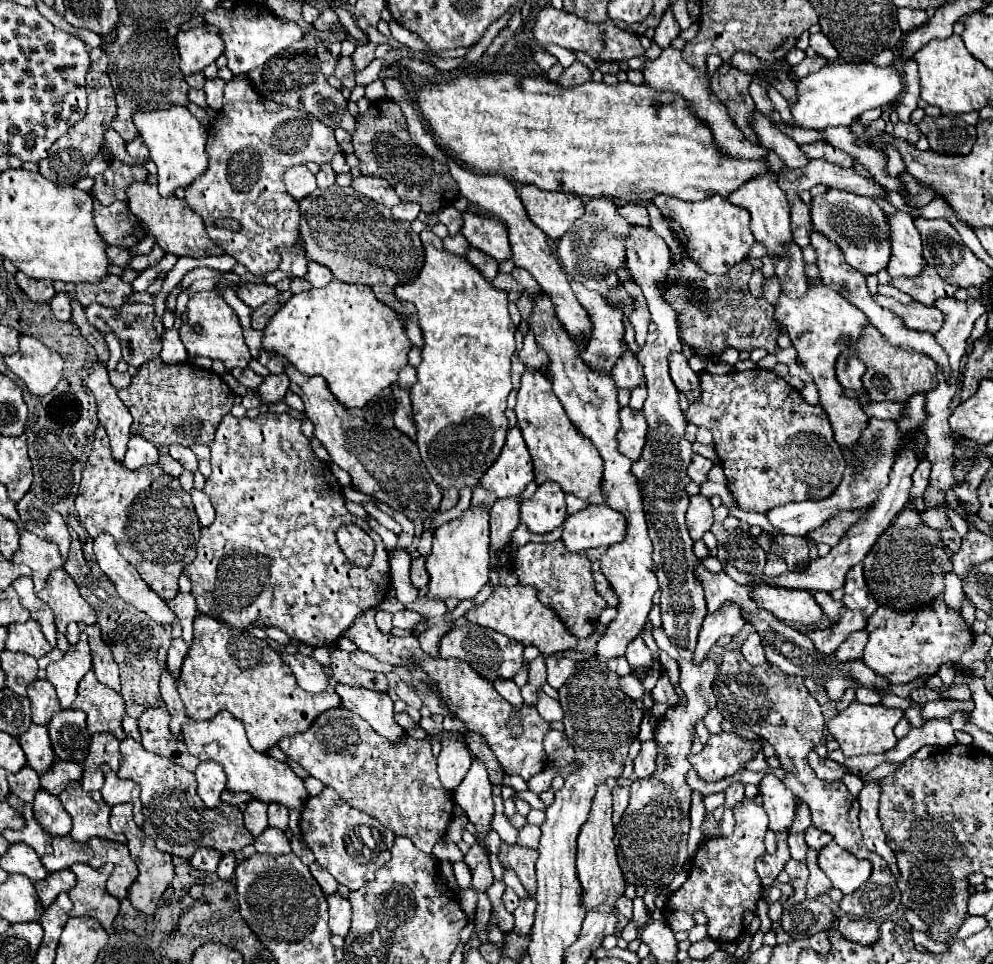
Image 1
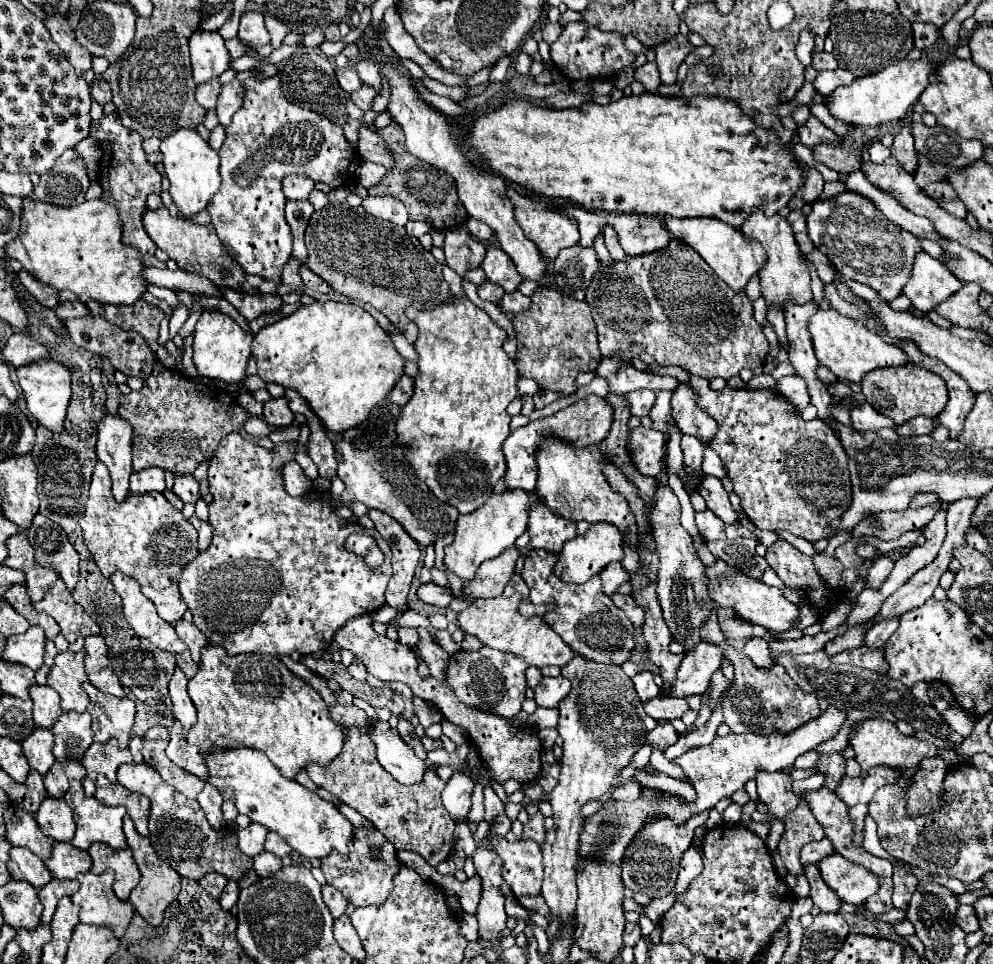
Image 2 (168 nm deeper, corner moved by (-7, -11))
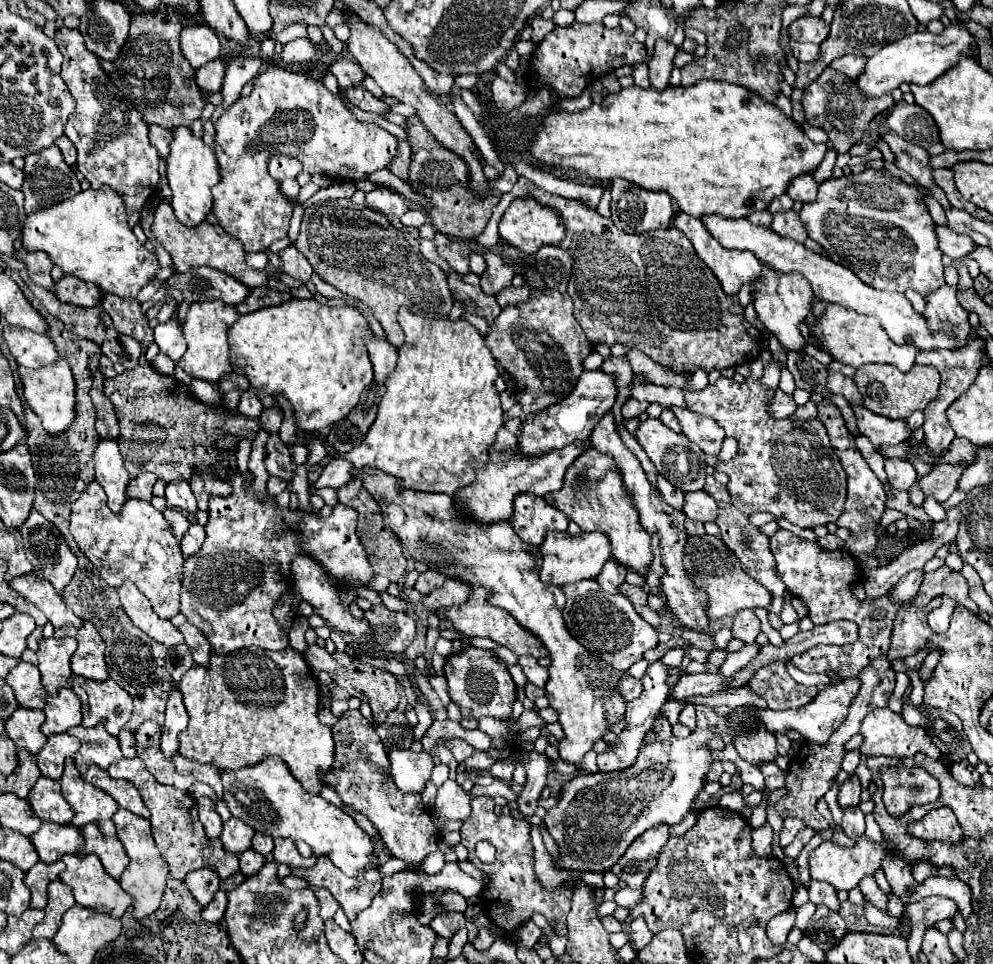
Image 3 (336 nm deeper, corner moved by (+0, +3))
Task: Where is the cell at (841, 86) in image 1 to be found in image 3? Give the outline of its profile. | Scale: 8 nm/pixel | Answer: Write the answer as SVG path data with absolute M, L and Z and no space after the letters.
M957 18L941 34L931 34L925 30L925 32L915 32L897 42L887 44L875 56L869 58L865 72L857 78L859 88L867 96L879 98L879 96L891 92L893 88L897 88L901 82L921 84L921 86L931 84L935 78L939 78L941 74L945 74L947 70L957 66L961 54L973 56L973 52L977 48L977 40L971 36L971 32L967 30L965 24L967 24L965 18Z

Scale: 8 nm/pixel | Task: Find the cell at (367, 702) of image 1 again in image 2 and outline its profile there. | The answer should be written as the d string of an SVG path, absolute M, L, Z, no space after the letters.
M370 720L372 726L368 726L368 734L372 742L376 744L376 756L378 762L398 780L406 786L416 784L422 780L428 764L416 758L414 750L400 738L396 728L390 728L384 720Z

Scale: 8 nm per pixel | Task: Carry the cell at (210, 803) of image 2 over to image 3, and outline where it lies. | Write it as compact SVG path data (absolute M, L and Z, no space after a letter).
M199 798L197 800L197 810L199 810L199 820L205 828L207 838L219 838L221 836L221 816L215 812L215 802L209 798Z

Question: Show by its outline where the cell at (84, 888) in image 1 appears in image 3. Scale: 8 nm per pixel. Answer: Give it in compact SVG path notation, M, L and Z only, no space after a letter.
M65 854L61 858L65 862L65 870L61 872L61 880L65 884L69 884L73 888L73 896L75 896L75 902L85 906L85 908L91 908L91 910L97 910L97 912L105 912L105 914L111 914L113 918L121 918L125 914L125 910L131 906L131 896L119 886L117 880L113 880L103 868L101 868L101 860L93 854L89 856L69 856Z

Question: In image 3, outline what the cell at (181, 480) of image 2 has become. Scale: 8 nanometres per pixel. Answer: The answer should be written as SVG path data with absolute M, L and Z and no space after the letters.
M185 480L181 482L171 482L167 486L167 492L165 492L165 498L167 498L167 504L171 508L177 508L181 512L187 512L187 514L197 514L197 502L195 502L195 496L189 488L189 484Z

